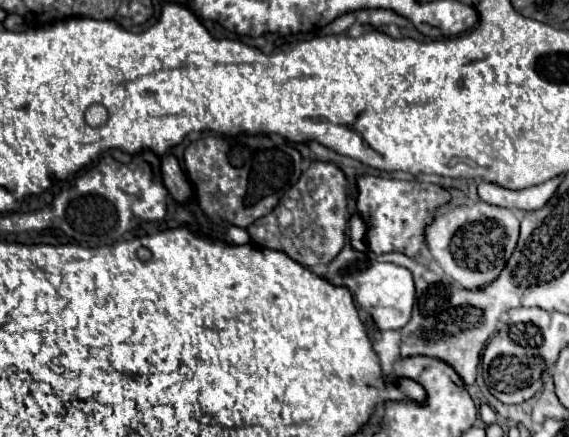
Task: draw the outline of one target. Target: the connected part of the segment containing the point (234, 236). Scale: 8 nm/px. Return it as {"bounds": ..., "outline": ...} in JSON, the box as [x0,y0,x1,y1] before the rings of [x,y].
{"bounds":[226,225,250,245],"outline":[[[228,225],[226,227],[226,233],[228,233],[228,241],[234,243],[234,245],[244,245],[250,241],[248,233],[242,229],[242,227],[236,227],[236,225]]]}

